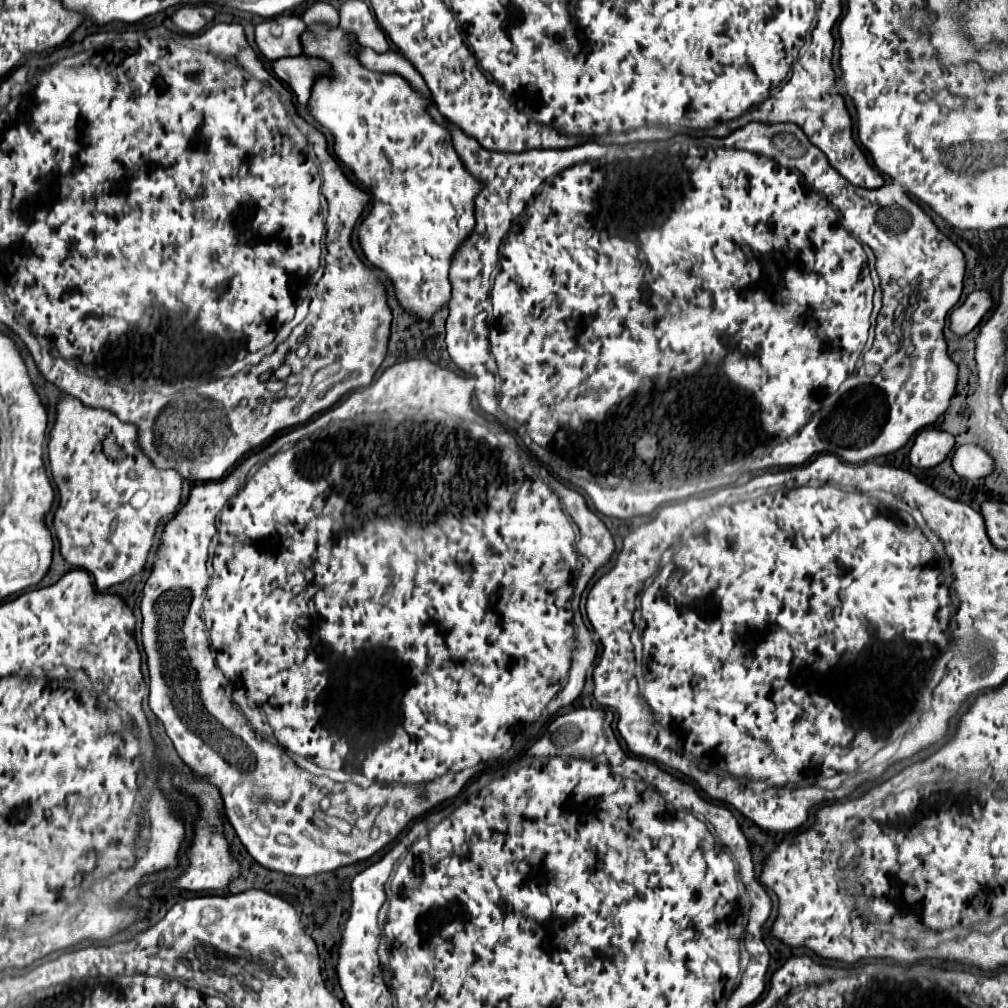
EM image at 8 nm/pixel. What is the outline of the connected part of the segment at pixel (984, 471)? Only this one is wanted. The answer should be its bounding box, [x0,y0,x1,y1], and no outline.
[953,444,993,480]

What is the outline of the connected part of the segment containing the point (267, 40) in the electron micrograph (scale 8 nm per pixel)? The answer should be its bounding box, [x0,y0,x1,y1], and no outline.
[255,16,307,60]

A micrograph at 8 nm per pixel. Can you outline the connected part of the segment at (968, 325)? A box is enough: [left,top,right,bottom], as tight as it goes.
[951,290,993,336]

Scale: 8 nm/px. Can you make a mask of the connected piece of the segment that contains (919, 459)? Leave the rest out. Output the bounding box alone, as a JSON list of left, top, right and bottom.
[909,428,955,470]

